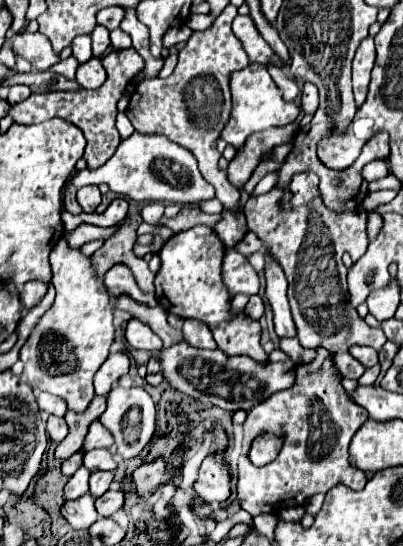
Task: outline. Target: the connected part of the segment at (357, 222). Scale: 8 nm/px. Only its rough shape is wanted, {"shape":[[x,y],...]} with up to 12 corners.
{"shape":[[319,178],[251,196],[249,230],[287,276],[301,346],[381,350],[345,322],[347,248],[367,210],[327,210]]}

